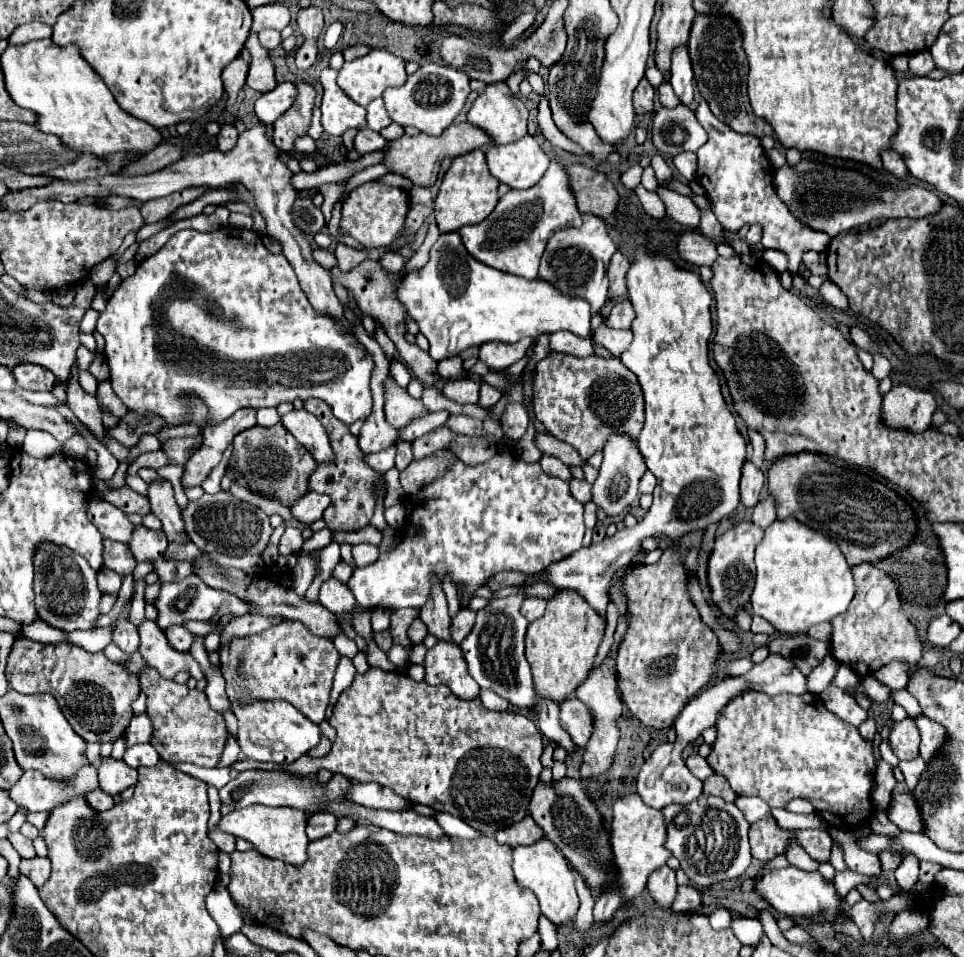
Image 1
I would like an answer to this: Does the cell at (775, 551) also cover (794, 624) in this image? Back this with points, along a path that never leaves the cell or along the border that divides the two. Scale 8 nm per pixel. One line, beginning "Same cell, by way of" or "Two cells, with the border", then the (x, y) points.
Same cell, by way of (785, 574), (790, 623)

